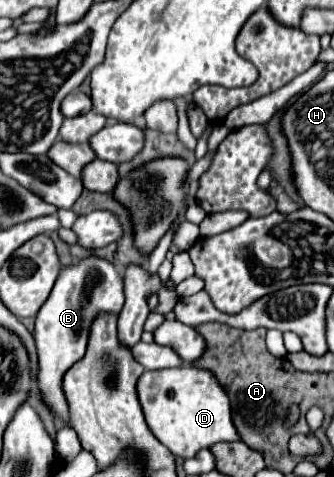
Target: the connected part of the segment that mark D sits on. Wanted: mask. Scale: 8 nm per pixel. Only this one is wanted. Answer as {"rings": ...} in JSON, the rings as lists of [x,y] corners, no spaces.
{"rings":[[[184,365],[174,369],[144,371],[136,383],[136,391],[150,431],[176,457],[188,459],[214,443],[238,441],[240,437],[230,417],[230,401],[226,391],[206,369]]]}

